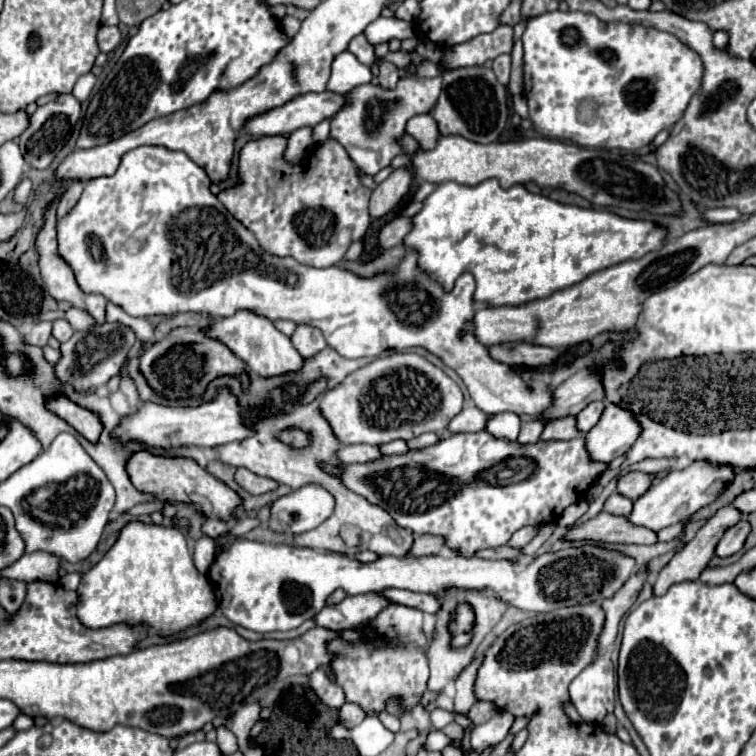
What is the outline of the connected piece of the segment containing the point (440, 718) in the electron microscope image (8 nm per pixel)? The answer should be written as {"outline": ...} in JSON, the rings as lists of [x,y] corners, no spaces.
{"outline":[[[433,709],[433,711],[431,711],[431,723],[433,723],[435,729],[445,727],[449,721],[453,721],[453,713],[445,713],[445,715],[443,715],[441,709]]]}

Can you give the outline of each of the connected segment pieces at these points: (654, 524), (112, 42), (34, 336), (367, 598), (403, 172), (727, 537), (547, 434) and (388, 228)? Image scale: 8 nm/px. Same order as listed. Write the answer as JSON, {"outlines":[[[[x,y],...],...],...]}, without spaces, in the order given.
{"outlines":[[[[695,461],[689,467],[681,469],[681,471],[671,471],[667,477],[657,479],[649,491],[645,495],[641,495],[635,503],[633,503],[633,511],[629,513],[629,523],[633,523],[635,527],[645,527],[651,531],[661,531],[663,527],[675,525],[687,517],[691,517],[695,511],[699,511],[701,507],[709,505],[711,501],[715,501],[715,497],[719,497],[723,493],[723,489],[733,481],[735,471],[729,465],[715,465],[709,461]]],[[[103,25],[103,27],[99,29],[99,33],[97,33],[97,43],[99,43],[99,49],[101,49],[103,53],[113,51],[113,49],[121,43],[121,33],[119,33],[119,29],[117,29],[117,27],[107,27],[107,25]]],[[[41,321],[37,325],[33,325],[33,329],[29,333],[23,335],[23,341],[29,345],[37,345],[37,347],[45,347],[47,339],[51,337],[51,323],[49,321]]],[[[365,593],[365,595],[351,595],[345,597],[341,603],[333,607],[323,607],[313,621],[317,627],[325,627],[331,631],[341,631],[341,629],[351,629],[359,625],[361,621],[377,617],[381,609],[385,609],[389,601],[377,593]]],[[[399,167],[383,183],[379,183],[371,193],[371,203],[369,203],[371,217],[377,219],[387,215],[409,191],[411,179],[413,179],[411,171],[407,167]]],[[[743,519],[743,521],[739,521],[735,527],[731,527],[729,531],[725,531],[725,535],[721,537],[721,541],[717,543],[715,555],[721,557],[721,559],[725,559],[725,557],[741,551],[743,543],[745,543],[745,539],[747,539],[747,535],[749,535],[749,529],[751,529],[749,523]]],[[[565,417],[565,419],[557,419],[545,425],[543,433],[541,433],[541,441],[569,441],[569,439],[577,439],[581,433],[575,427],[575,417]]],[[[399,217],[399,219],[389,221],[389,223],[383,225],[383,227],[379,229],[379,233],[377,233],[379,247],[381,247],[383,251],[395,247],[397,243],[403,241],[403,237],[405,237],[409,231],[411,231],[411,219],[407,219],[407,217],[405,217],[405,219]]]]}

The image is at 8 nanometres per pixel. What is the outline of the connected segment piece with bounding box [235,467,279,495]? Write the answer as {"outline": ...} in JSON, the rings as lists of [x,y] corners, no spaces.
{"outline":[[[237,467],[235,471],[235,481],[251,495],[261,495],[261,493],[267,493],[271,489],[275,489],[279,483],[273,481],[273,479],[267,479],[267,477],[259,477],[251,471],[247,471],[245,467]]]}

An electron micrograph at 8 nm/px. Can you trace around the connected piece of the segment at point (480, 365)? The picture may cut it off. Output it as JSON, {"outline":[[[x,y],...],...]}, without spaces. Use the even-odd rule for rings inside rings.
{"outline":[[[137,147],[123,157],[115,175],[87,181],[79,203],[69,215],[57,221],[59,255],[71,265],[77,285],[85,293],[101,293],[105,299],[135,317],[173,315],[177,311],[227,317],[237,309],[251,309],[273,321],[289,319],[321,329],[327,345],[347,359],[379,357],[389,349],[403,351],[407,347],[425,347],[461,375],[473,403],[489,415],[513,411],[517,415],[525,413],[535,417],[549,407],[551,391],[545,383],[547,372],[542,367],[528,379],[521,379],[509,365],[493,361],[489,357],[489,347],[477,343],[471,335],[471,319],[475,313],[475,281],[471,273],[463,273],[457,279],[455,289],[445,293],[435,281],[417,269],[417,255],[413,251],[403,257],[395,275],[377,275],[373,279],[363,279],[339,267],[315,269],[293,257],[279,259],[277,255],[263,255],[255,235],[229,215],[209,187],[211,181],[207,173],[185,153],[169,151],[165,147]],[[459,331],[465,331],[463,339],[459,339]]]}

